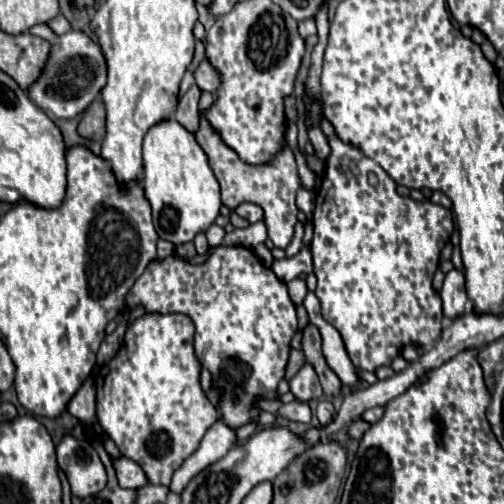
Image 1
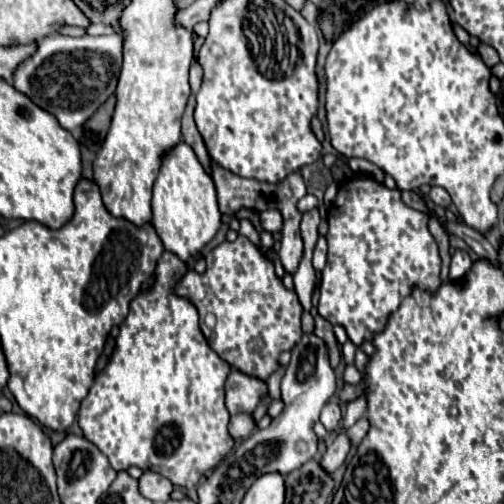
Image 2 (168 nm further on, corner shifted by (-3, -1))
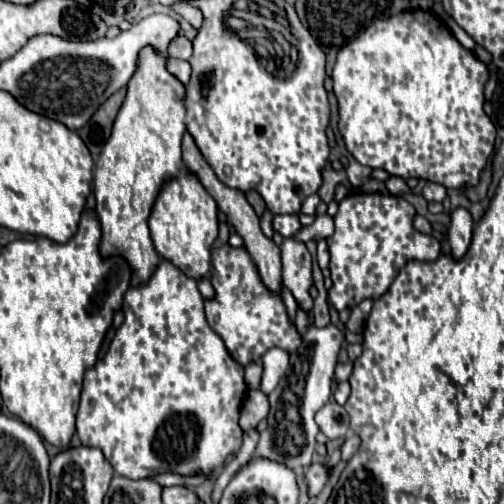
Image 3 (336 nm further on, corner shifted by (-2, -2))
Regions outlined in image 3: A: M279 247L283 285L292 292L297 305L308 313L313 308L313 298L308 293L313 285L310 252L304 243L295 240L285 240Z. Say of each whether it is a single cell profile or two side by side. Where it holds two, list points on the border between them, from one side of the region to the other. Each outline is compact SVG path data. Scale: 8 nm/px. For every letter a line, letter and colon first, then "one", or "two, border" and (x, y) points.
A: one

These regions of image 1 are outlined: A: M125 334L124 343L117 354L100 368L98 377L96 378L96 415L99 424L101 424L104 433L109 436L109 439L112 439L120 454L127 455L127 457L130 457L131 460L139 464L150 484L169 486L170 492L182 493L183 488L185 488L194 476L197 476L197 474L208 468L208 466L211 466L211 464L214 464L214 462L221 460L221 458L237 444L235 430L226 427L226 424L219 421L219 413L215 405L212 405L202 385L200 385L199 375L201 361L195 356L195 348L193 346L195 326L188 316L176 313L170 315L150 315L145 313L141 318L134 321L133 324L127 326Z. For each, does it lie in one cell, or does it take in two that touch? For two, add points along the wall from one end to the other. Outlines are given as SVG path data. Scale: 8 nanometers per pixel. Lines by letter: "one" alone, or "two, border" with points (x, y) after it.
A: two, border (218, 421), (214, 422), (205, 431), (194, 450), (173, 471), (169, 485)

